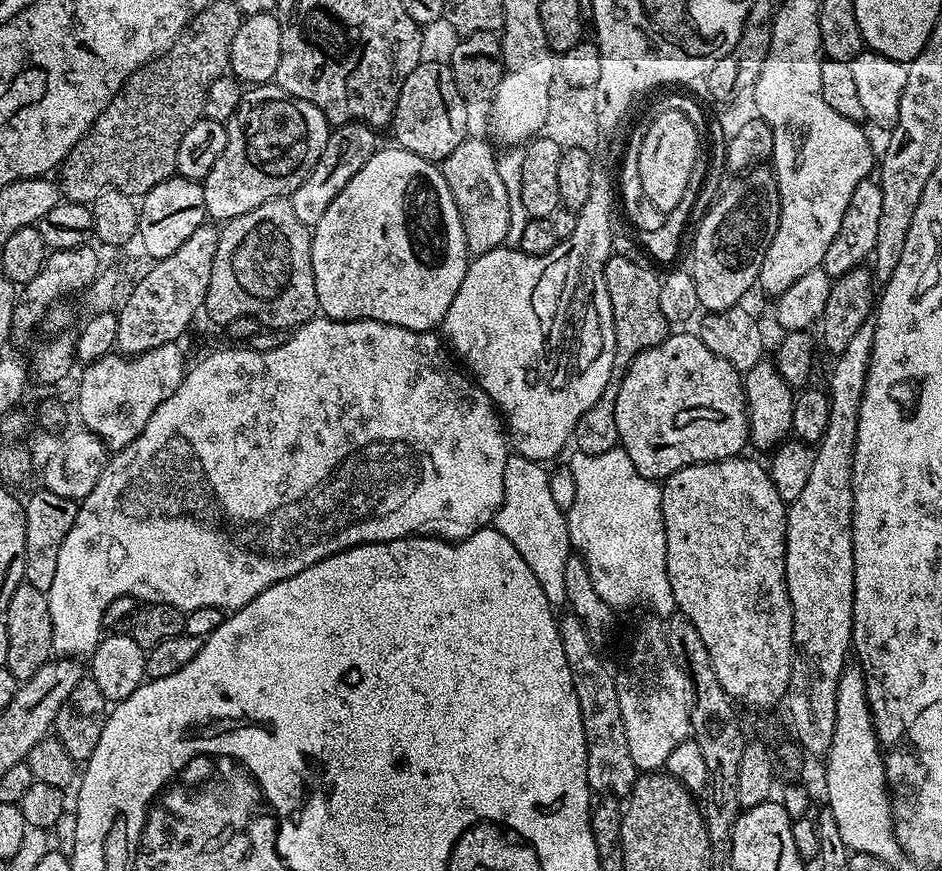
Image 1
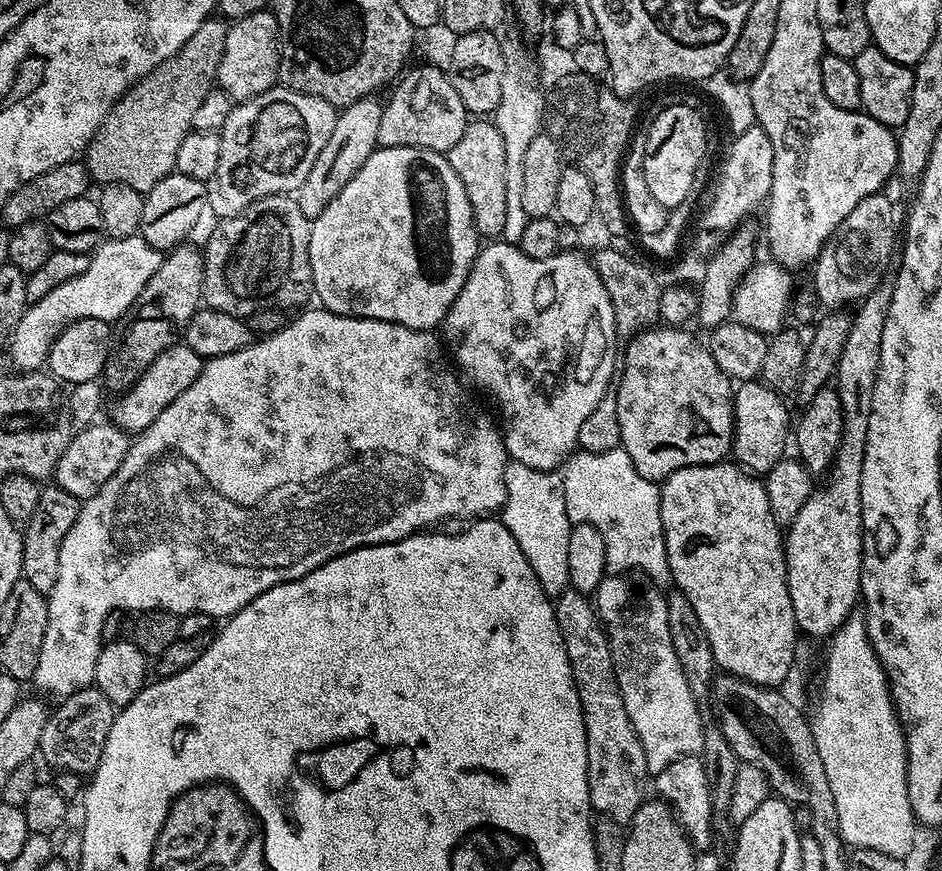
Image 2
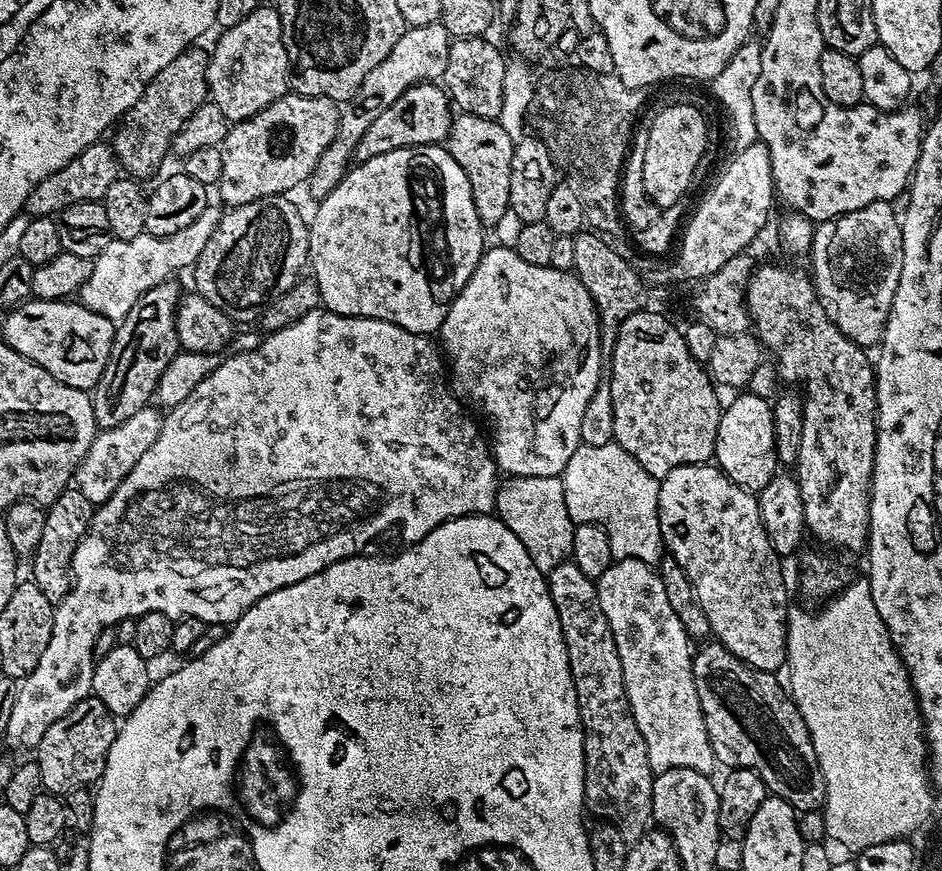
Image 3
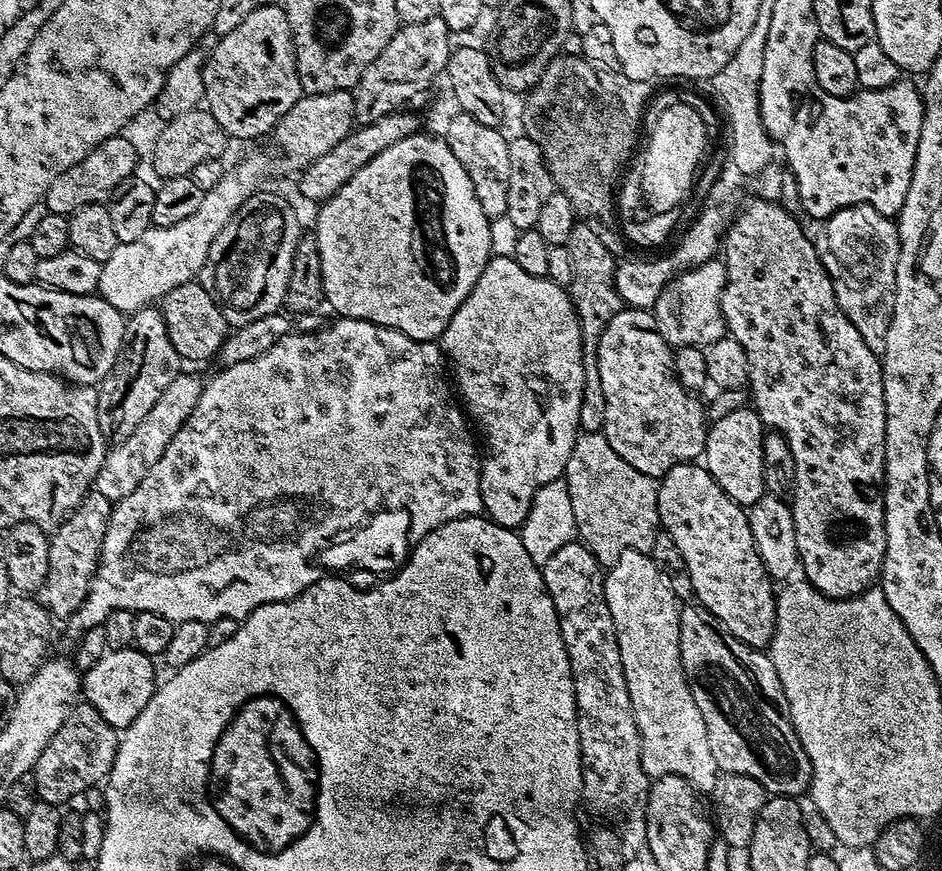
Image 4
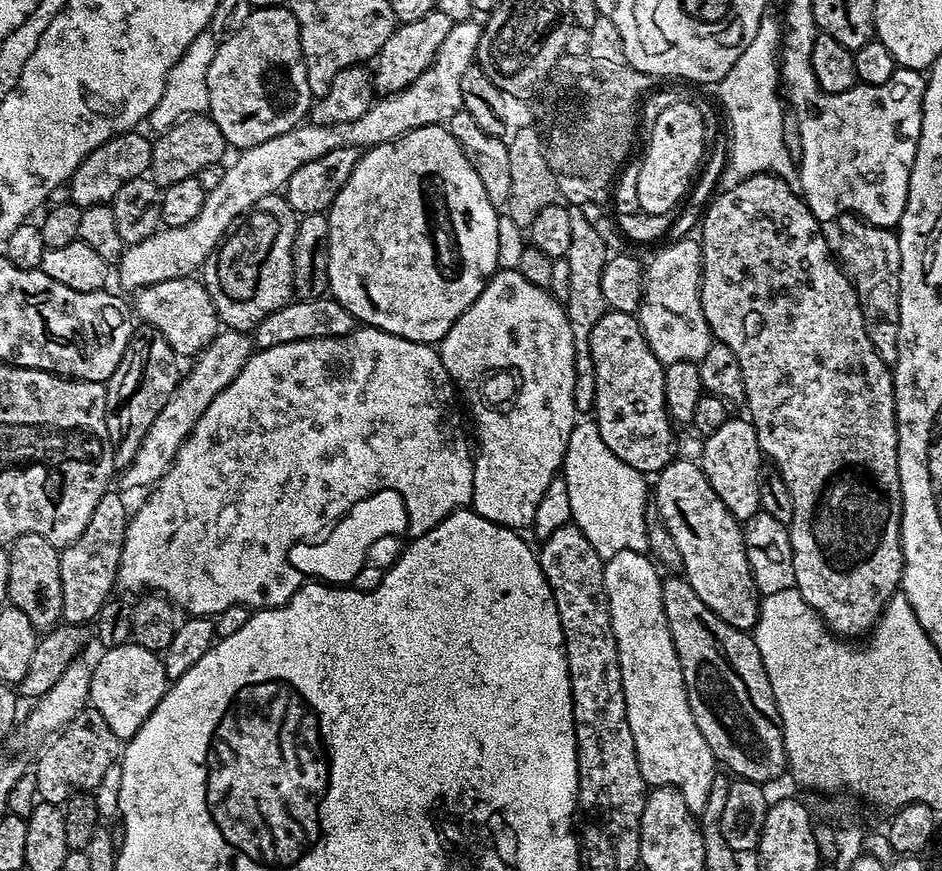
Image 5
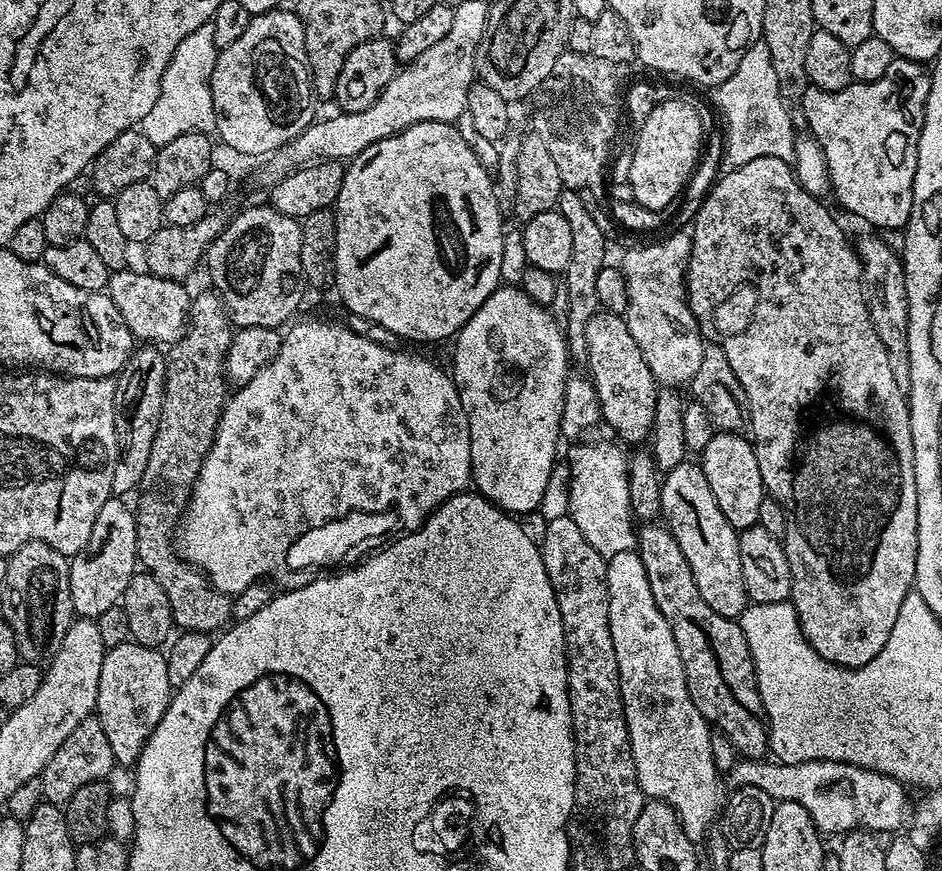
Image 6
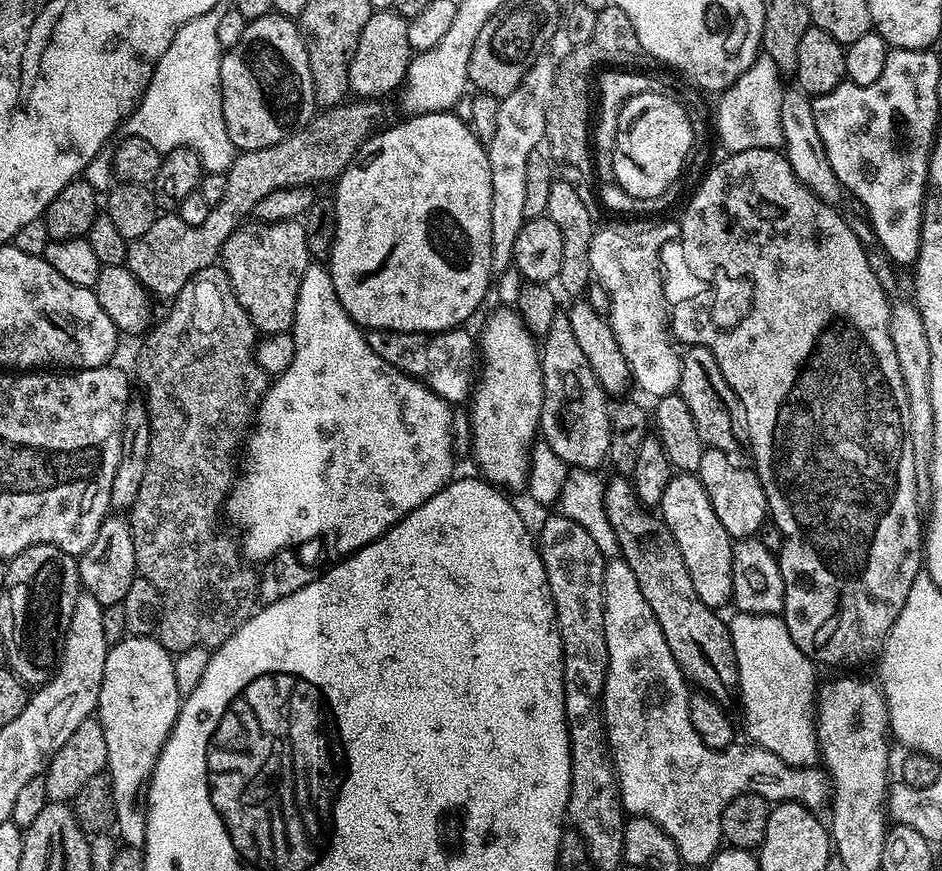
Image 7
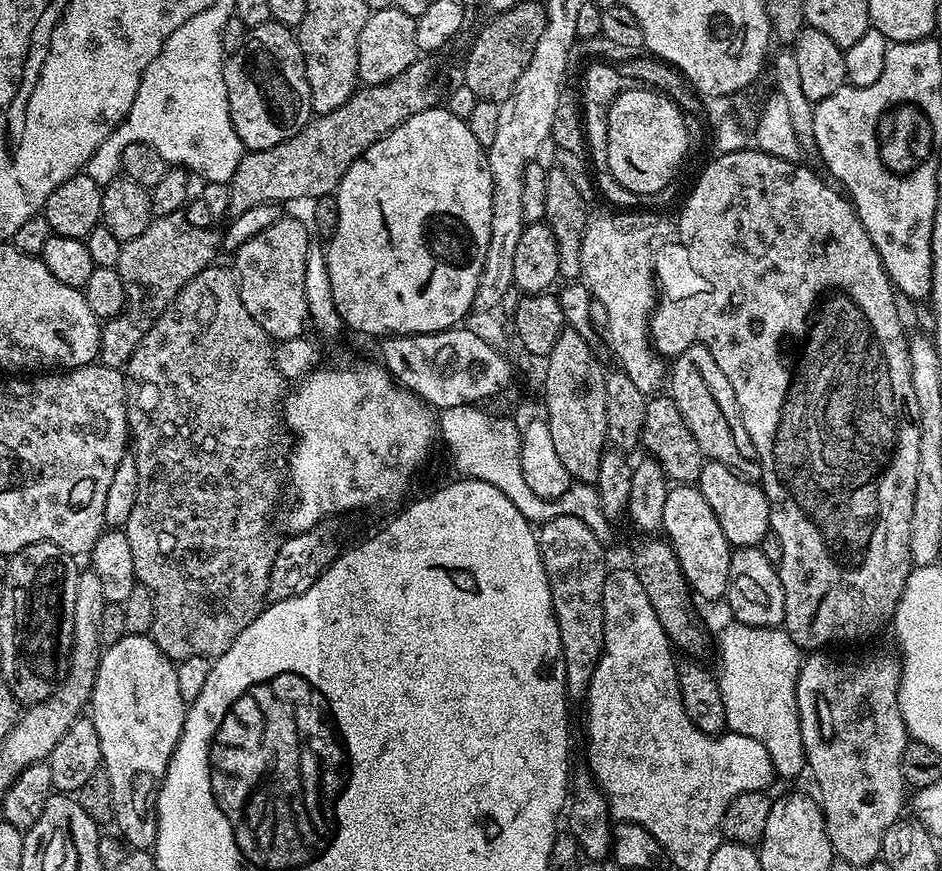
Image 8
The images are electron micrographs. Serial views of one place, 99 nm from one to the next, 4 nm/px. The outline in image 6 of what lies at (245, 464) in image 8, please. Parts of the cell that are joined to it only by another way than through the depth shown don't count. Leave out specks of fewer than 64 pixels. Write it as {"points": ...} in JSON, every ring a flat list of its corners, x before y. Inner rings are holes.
{"points":[[207,291,193,299,192,314,188,318,188,329,184,332,183,338,171,345,166,352,168,369,164,379,164,405,160,428,156,431,154,446,150,450,144,481,138,489,140,501,134,504,134,511,138,530,136,555,139,563,147,572,154,578,158,578,162,590,166,590,166,598,170,598,173,625,185,632,216,634,232,620,233,597,225,592,216,591,209,585,208,577,204,573,187,564,185,560,181,560,174,543,174,537,180,527,180,517,183,516,184,509,188,507,188,499,192,497,192,487,196,484,206,454,214,442,220,415,230,395,225,372,230,342,234,335,234,325,228,318,228,310,224,306,224,301,215,291]]}

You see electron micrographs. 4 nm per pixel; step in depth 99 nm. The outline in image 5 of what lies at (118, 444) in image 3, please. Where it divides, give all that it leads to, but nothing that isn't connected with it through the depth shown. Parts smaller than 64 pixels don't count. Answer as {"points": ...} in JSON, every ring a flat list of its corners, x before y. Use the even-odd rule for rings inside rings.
{"points":[[222,330,212,339,210,346,206,346,204,351,195,357,193,364,196,365,181,375,170,402,162,406,162,414,154,418,154,426,150,426,146,438,142,440,142,446,138,448,138,454,134,454,134,462,130,462,130,466,126,466,119,473,118,484,120,480,121,489,151,489,168,473,178,450,184,445,185,438,198,422,198,418,202,418,206,406,210,406,210,402,214,402,214,398,218,398,218,394,226,390,226,386,230,386,234,378,238,378,242,366,246,366,253,351,253,337,246,332]]}

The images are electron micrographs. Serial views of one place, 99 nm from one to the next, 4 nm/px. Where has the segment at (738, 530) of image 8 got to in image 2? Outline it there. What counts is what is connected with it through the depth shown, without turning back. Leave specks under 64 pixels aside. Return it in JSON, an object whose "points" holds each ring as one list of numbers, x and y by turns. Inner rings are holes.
{"points":[[759,379,737,383,734,388,734,430,732,451,735,463,753,474,767,474,777,462,785,459,784,439,790,436,785,397]]}

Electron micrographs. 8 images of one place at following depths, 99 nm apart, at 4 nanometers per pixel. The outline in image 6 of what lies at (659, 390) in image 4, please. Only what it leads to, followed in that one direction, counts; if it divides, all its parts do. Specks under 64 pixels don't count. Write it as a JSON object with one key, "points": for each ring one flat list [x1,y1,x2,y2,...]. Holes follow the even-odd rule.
{"points":[[601,310,592,315,590,322,586,322,586,354,588,355,586,372,596,387,603,423,605,425,608,423,626,443,636,444,632,446,643,445,640,443,643,440,645,443,652,434,658,385,654,374,650,374,650,366,646,366,646,358,642,358,642,350,638,350,638,342,634,342,621,313]]}

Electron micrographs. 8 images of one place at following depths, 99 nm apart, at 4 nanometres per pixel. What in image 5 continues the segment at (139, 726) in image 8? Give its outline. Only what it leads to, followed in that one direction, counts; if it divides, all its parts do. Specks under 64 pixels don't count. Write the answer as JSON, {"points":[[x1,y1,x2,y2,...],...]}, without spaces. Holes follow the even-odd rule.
{"points":[[135,642,109,648,101,653,100,661,92,668,88,698,91,707,96,708,102,718,106,718,106,726,110,726,110,730,114,730,122,742,127,742,134,734,138,734,146,718,150,718,158,702,162,702,170,681,163,659]]}

